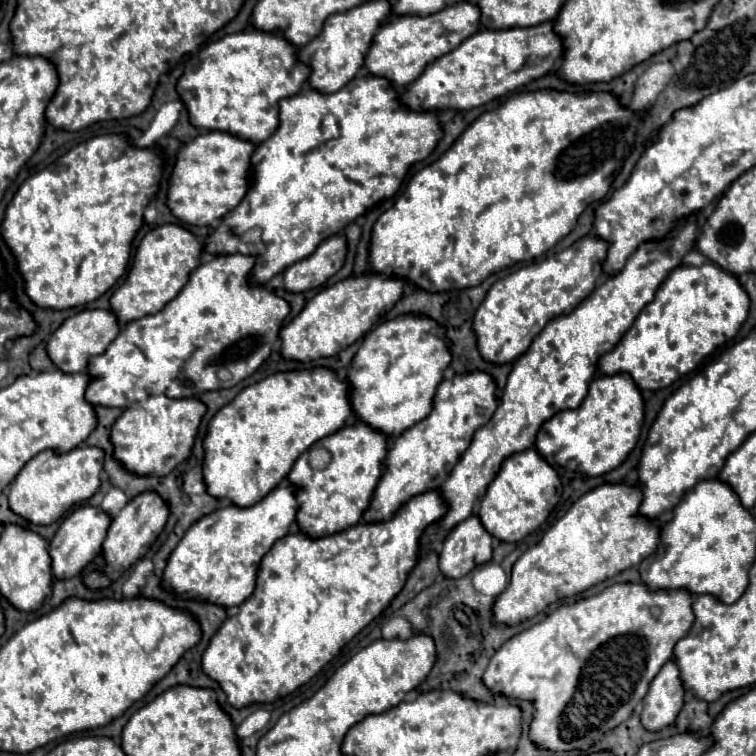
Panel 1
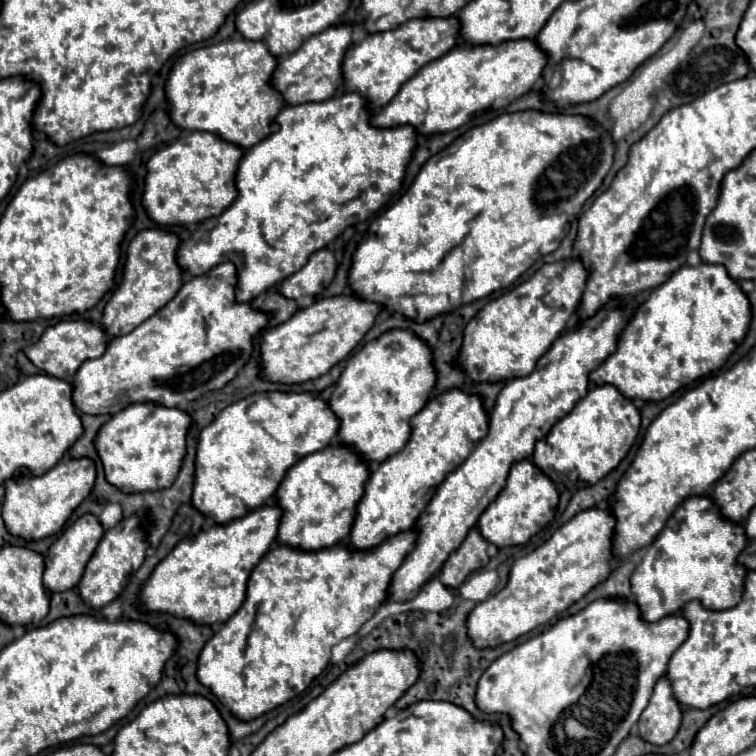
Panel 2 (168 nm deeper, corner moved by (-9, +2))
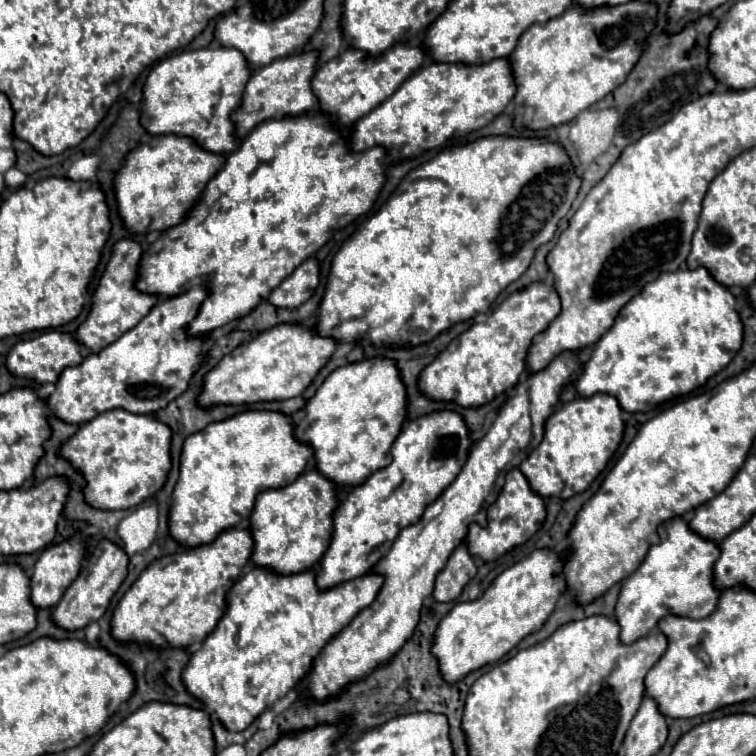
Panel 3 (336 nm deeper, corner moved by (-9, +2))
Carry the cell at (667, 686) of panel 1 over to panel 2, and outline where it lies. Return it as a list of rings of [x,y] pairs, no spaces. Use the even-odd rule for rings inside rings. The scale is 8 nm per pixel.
[[[664,675],[658,679],[650,703],[640,715],[638,733],[654,745],[664,745],[678,733],[680,721],[682,721],[680,703],[672,693],[670,679]]]

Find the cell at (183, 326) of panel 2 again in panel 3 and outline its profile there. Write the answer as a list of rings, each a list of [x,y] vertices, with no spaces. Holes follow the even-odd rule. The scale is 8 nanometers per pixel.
[[[194,287],[172,299],[162,299],[150,313],[118,341],[100,353],[84,357],[82,365],[64,369],[58,375],[54,393],[46,399],[46,407],[64,423],[80,425],[94,419],[102,411],[124,409],[130,413],[150,415],[164,409],[180,393],[186,391],[190,377],[206,361],[202,349],[204,337],[188,337],[184,327],[196,317],[206,291]]]

